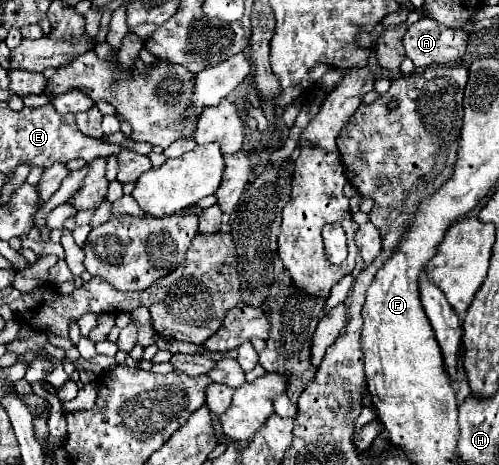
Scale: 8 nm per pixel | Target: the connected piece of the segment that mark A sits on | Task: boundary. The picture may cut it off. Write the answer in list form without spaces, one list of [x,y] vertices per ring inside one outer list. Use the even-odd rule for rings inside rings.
[[[420,17],[420,21],[408,27],[402,43],[406,57],[412,59],[416,67],[448,65],[456,63],[466,53],[468,33],[462,29],[446,29],[446,25],[438,25],[438,21]]]

